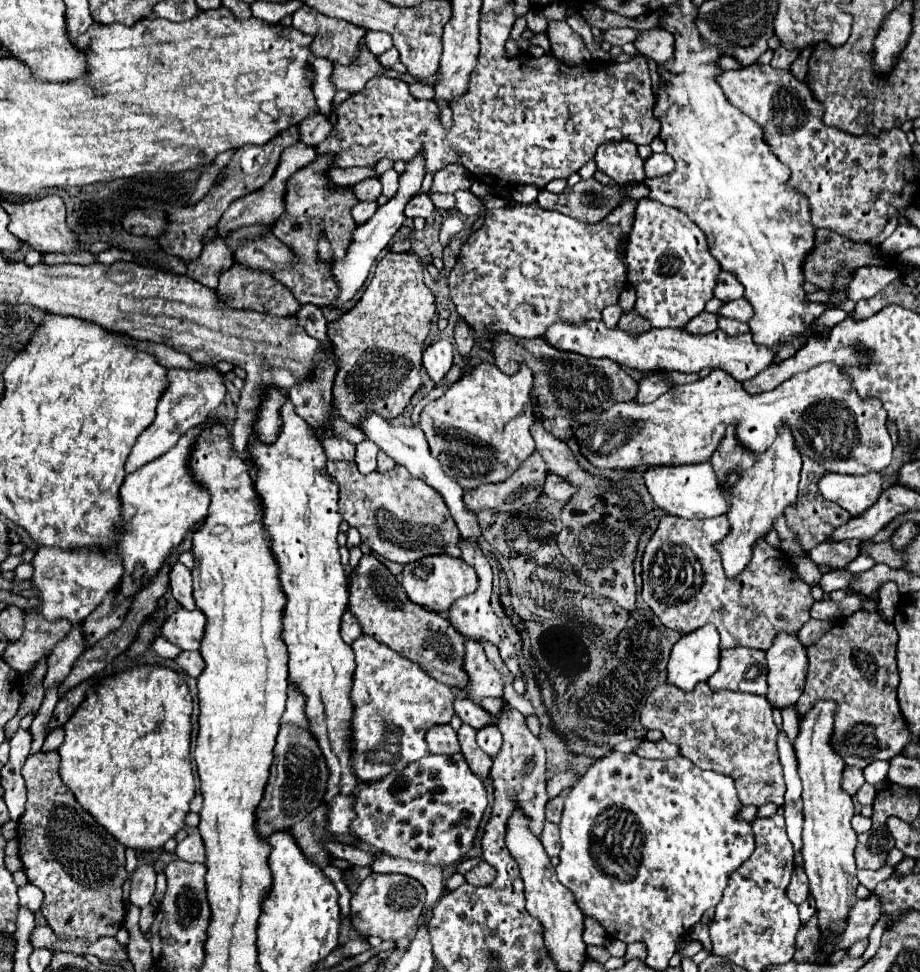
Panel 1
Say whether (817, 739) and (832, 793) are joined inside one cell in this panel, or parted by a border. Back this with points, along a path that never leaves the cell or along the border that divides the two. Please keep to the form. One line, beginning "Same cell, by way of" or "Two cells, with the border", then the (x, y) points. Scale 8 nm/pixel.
Same cell, by way of (829, 770)

